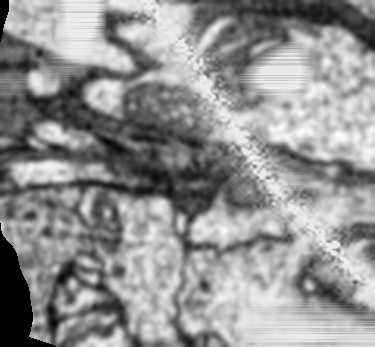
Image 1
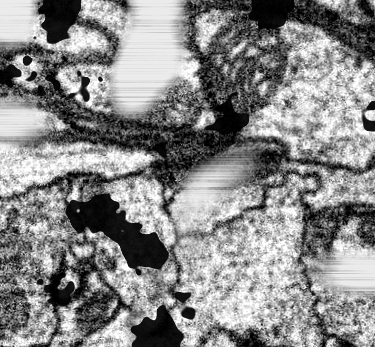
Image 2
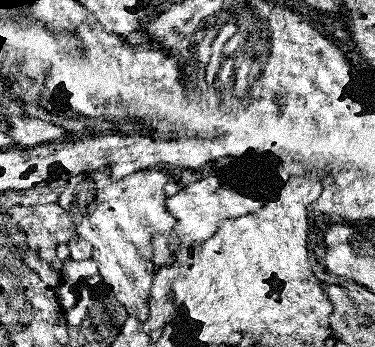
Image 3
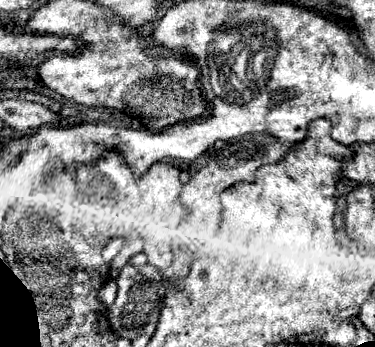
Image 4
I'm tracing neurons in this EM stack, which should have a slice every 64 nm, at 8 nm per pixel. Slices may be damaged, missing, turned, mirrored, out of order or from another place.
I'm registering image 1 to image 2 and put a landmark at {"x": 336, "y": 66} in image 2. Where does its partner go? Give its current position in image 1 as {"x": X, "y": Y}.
{"x": 353, "y": 77}

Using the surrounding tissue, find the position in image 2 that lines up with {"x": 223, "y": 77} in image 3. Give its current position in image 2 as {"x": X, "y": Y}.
{"x": 238, "y": 83}

